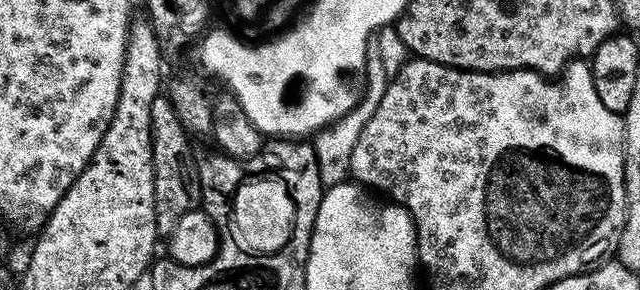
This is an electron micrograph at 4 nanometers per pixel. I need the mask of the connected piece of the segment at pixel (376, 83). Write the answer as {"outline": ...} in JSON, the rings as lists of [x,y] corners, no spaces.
{"outline":[[[383,26],[367,40],[364,91],[360,101],[352,112],[346,113],[326,129],[320,130],[313,139],[318,175],[321,177],[324,188],[328,189],[334,185],[342,184],[350,176],[353,147],[356,146],[365,123],[372,118],[377,104],[381,103],[381,98],[385,95],[391,78],[391,70],[389,71],[389,69],[390,67],[396,68],[398,63],[406,58],[406,55],[404,44],[401,43],[400,36],[397,35],[394,26]]]}

